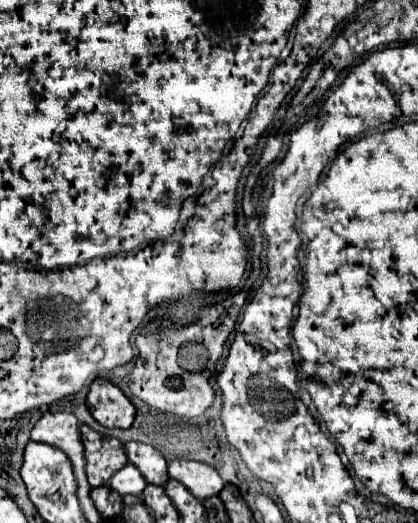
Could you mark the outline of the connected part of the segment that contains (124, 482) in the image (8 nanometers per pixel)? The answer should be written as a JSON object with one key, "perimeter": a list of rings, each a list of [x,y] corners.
{"perimeter":[[[128,463],[126,467],[122,467],[110,479],[110,487],[114,491],[118,491],[120,495],[140,495],[146,485],[148,485],[146,479],[142,477],[142,473],[132,463]]]}

